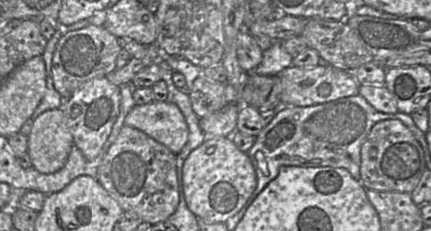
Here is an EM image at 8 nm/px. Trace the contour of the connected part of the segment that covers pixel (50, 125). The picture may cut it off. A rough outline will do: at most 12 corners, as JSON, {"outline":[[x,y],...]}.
{"outline":[[59,108],[38,116],[27,137],[33,168],[60,170],[74,145]]}

